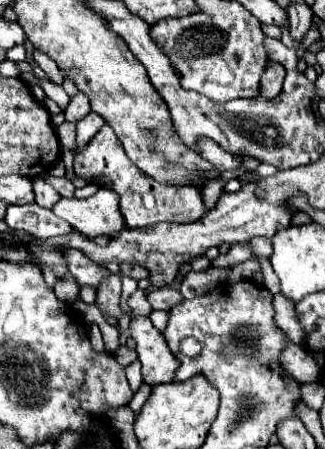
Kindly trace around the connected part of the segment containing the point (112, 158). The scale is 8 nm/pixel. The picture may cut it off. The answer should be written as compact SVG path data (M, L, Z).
M104 124L98 134L84 146L82 152L74 156L74 172L80 178L96 180L98 184L116 190L120 196L120 212L124 216L126 228L142 228L142 226L154 226L158 222L176 222L176 224L188 224L194 220L200 220L206 214L206 206L202 200L202 194L192 186L176 186L176 184L160 184L148 174L144 174L140 168L136 168L134 162L126 156L118 136L114 130Z

